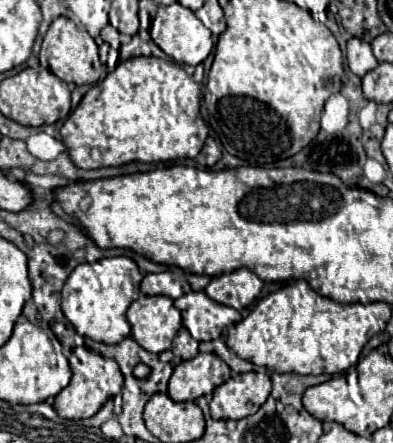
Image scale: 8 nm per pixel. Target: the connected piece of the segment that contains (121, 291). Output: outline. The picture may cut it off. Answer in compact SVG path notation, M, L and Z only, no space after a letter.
M109 257L95 263L81 263L71 271L63 285L61 309L79 335L115 345L131 335L125 311L139 297L141 279L139 267L129 257Z

